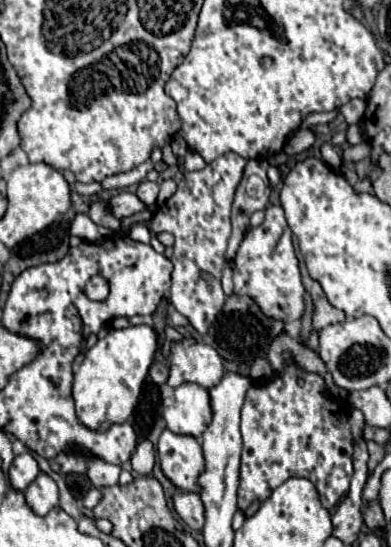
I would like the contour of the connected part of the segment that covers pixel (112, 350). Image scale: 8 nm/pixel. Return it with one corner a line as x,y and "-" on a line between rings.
143,324
123,330
111,330
105,338
97,340
97,344
85,354
85,360
73,380
75,410
79,422
85,428
103,432
113,424
121,424
132,418
155,350
155,332
153,328

